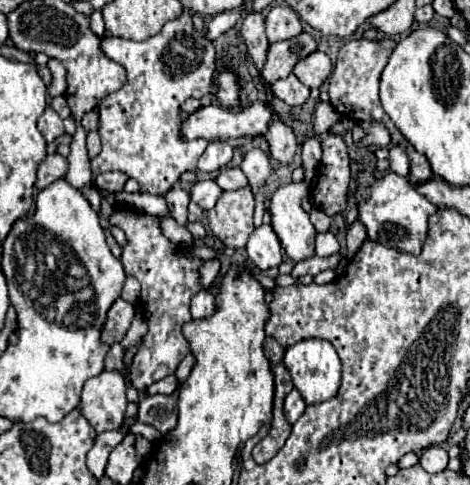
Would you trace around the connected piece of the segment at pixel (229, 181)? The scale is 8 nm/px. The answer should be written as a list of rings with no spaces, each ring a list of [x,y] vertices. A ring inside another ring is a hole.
[[[226,167],[226,169],[222,169],[222,171],[216,175],[214,181],[220,185],[220,189],[226,189],[226,191],[244,187],[244,185],[248,183],[246,175],[244,175],[238,167]]]

